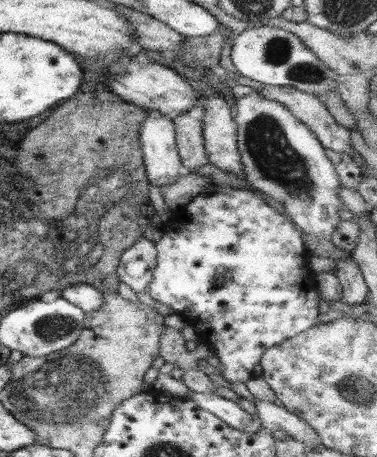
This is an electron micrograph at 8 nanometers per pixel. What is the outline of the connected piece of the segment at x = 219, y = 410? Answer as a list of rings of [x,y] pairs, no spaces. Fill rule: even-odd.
[[[189,391],[187,397],[192,398],[200,408],[224,420],[224,423],[244,433],[261,431],[261,421],[246,412],[240,405],[216,393]]]

